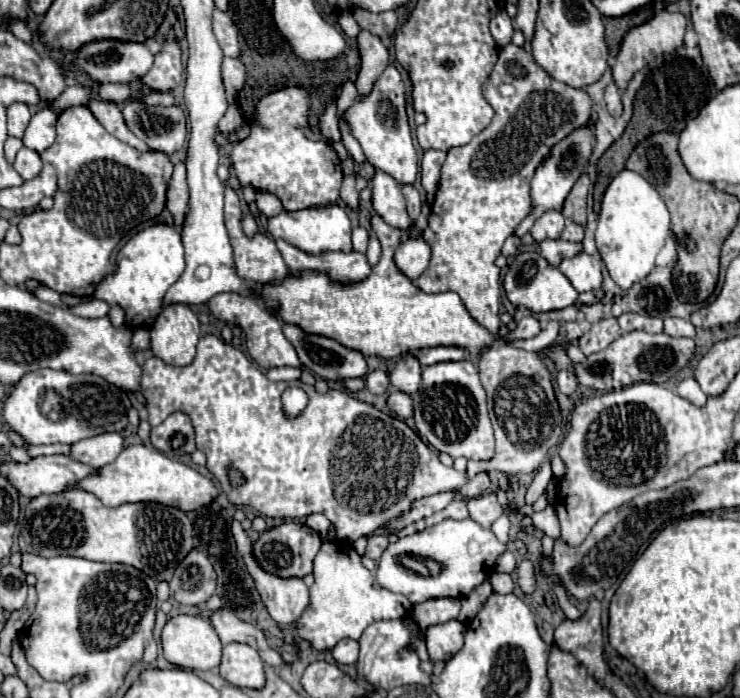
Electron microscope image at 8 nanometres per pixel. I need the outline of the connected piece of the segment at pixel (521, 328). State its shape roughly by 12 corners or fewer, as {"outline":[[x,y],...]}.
{"outline":[[526,316],[506,338],[534,338],[540,332],[539,321]]}

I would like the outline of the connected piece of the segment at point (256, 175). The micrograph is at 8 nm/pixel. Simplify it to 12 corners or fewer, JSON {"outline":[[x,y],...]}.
{"outline":[[308,94],[264,96],[232,148],[242,186],[288,212],[338,202],[342,164],[308,140]]}

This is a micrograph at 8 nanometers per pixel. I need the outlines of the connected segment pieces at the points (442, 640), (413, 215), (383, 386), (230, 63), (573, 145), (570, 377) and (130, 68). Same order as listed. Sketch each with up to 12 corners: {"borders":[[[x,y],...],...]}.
{"borders":[[[466,624],[430,626],[426,646],[432,664],[450,660],[464,646]],[[402,186],[410,220],[420,214],[420,194],[414,186]],[[384,370],[366,376],[366,388],[372,394],[384,394],[390,386]],[[236,58],[222,60],[222,78],[230,102],[244,88],[244,66]],[[592,126],[558,142],[532,182],[538,212],[514,230],[532,228],[542,212],[562,208],[592,154]],[[572,370],[558,372],[560,392],[566,396],[574,394],[578,382]],[[102,40],[76,64],[94,82],[136,82],[150,72],[146,44]]]}

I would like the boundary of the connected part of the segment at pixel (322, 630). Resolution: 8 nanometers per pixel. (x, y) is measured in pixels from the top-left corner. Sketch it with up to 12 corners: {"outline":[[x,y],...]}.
{"outline":[[324,542],[296,624],[318,652],[412,602],[374,586],[352,544]]}

